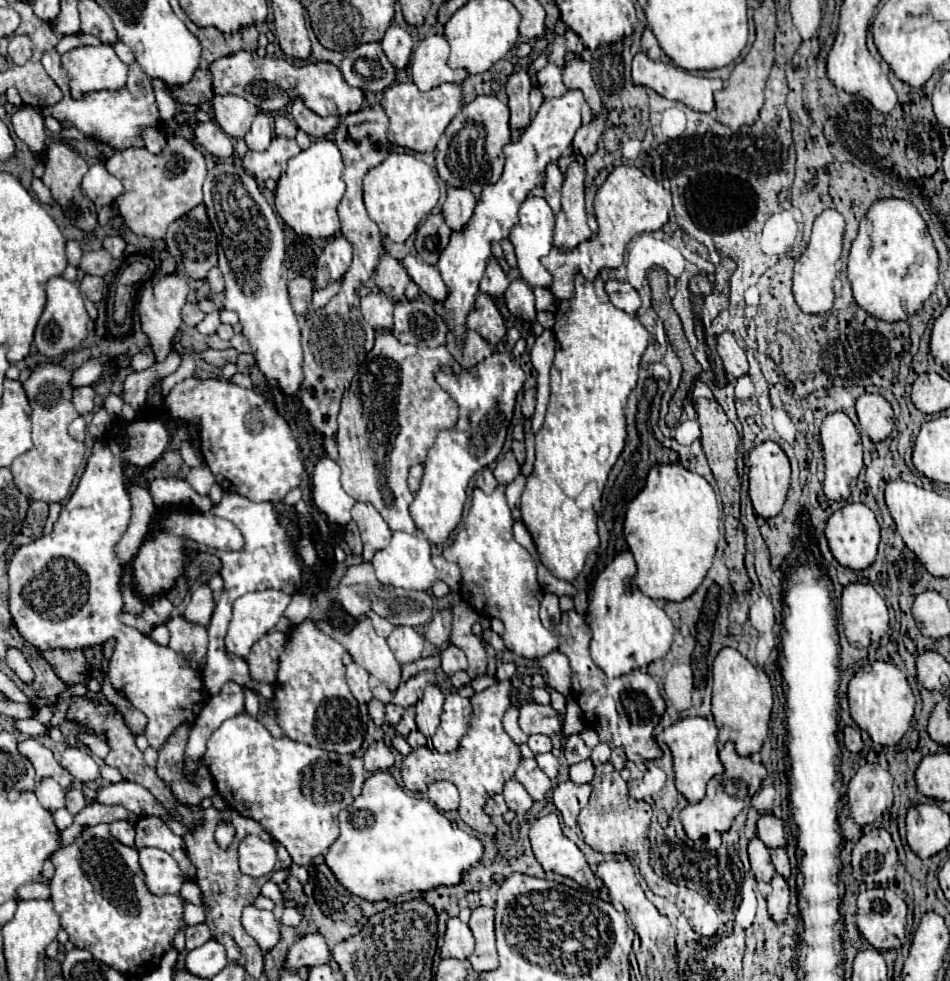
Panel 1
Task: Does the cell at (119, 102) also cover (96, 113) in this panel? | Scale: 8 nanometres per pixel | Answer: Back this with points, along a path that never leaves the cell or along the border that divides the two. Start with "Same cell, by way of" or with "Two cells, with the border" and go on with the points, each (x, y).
Same cell, by way of (109, 113)

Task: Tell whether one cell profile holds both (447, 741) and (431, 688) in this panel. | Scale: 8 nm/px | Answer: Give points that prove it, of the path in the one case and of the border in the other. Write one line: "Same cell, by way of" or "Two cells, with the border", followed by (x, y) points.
Two cells, with the border (427, 738), (432, 738), (438, 730), (446, 692)

